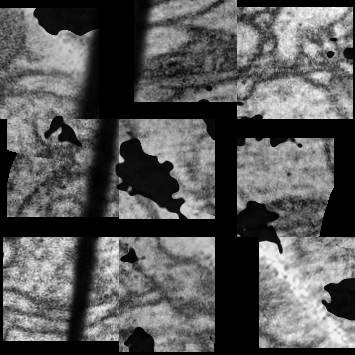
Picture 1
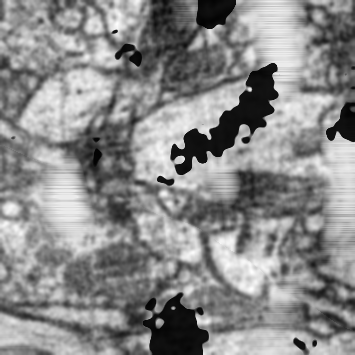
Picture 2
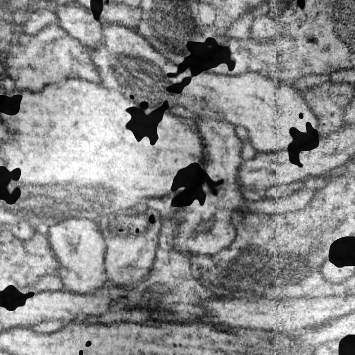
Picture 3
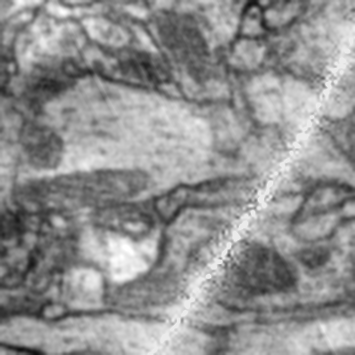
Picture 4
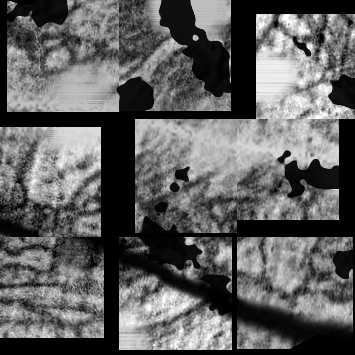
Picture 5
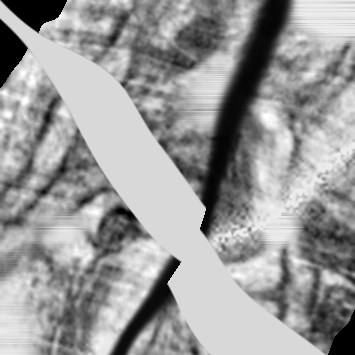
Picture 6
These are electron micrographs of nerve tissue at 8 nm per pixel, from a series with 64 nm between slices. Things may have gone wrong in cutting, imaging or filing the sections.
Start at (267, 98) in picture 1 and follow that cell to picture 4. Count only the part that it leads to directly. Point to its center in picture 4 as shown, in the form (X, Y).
(120, 143)

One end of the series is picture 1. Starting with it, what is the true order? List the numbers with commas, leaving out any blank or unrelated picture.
1, 6, 5, 3, 2, 4

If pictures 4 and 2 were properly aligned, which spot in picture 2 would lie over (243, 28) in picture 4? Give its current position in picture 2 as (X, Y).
(100, 28)

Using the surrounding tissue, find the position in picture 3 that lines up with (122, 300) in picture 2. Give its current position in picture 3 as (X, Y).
(247, 293)

